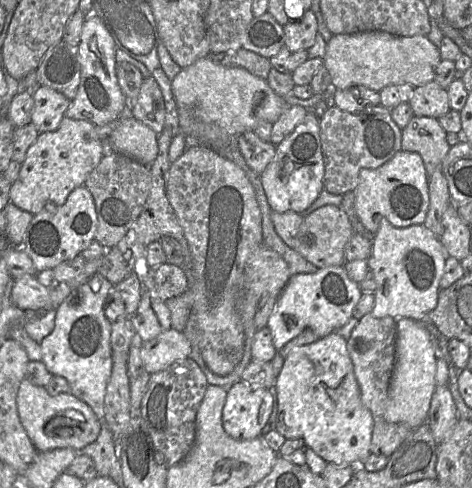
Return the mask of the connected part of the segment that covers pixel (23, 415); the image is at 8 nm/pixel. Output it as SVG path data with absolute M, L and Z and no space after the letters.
M26 378L20 383L16 403L20 422L38 452L57 448L81 451L97 439L102 427L103 422L85 402L71 393L50 395L45 387L32 384Z

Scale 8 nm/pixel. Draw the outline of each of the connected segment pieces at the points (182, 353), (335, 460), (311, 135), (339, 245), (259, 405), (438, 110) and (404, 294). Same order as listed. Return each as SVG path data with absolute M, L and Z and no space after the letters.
M173 328L140 344L143 366L149 374L157 373L177 361L189 358L191 352L189 341L185 335Z
M331 333L317 341L296 347L285 358L276 378L277 416L275 430L286 439L301 439L326 463L360 466L371 455L370 445L375 419L363 405L353 363L347 350L347 340Z
M308 112L294 131L276 146L274 159L260 175L271 210L278 213L305 211L324 190L324 172L320 120L313 112Z
M326 205L303 217L295 239L295 251L318 269L344 267L345 247L353 234L353 228L344 211L338 206Z
M238 381L227 389L222 425L233 439L244 441L262 436L261 430L272 412L269 388Z
M434 81L414 88L408 104L417 117L439 119L451 110L447 90Z
M381 219L372 240L371 256L367 260L376 283L371 315L375 318L424 320L437 305L439 284L447 257L439 238L423 224L396 228L386 219Z

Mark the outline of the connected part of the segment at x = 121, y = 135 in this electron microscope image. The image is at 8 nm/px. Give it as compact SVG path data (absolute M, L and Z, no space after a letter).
M131 117L121 122L108 139L115 152L150 166L158 155L157 138L154 130Z

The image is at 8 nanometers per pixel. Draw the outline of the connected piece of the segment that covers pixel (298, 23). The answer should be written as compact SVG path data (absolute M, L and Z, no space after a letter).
M309 9L300 20L289 21L283 29L285 45L291 53L308 51L314 45L318 33L317 19Z

